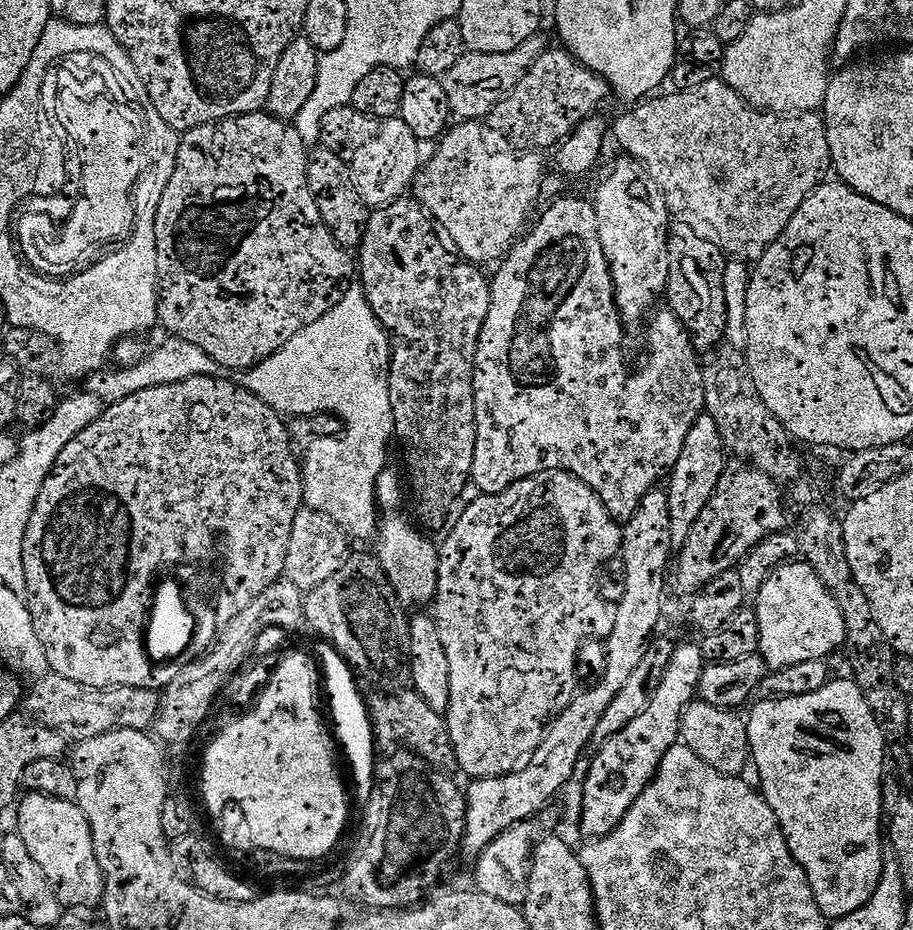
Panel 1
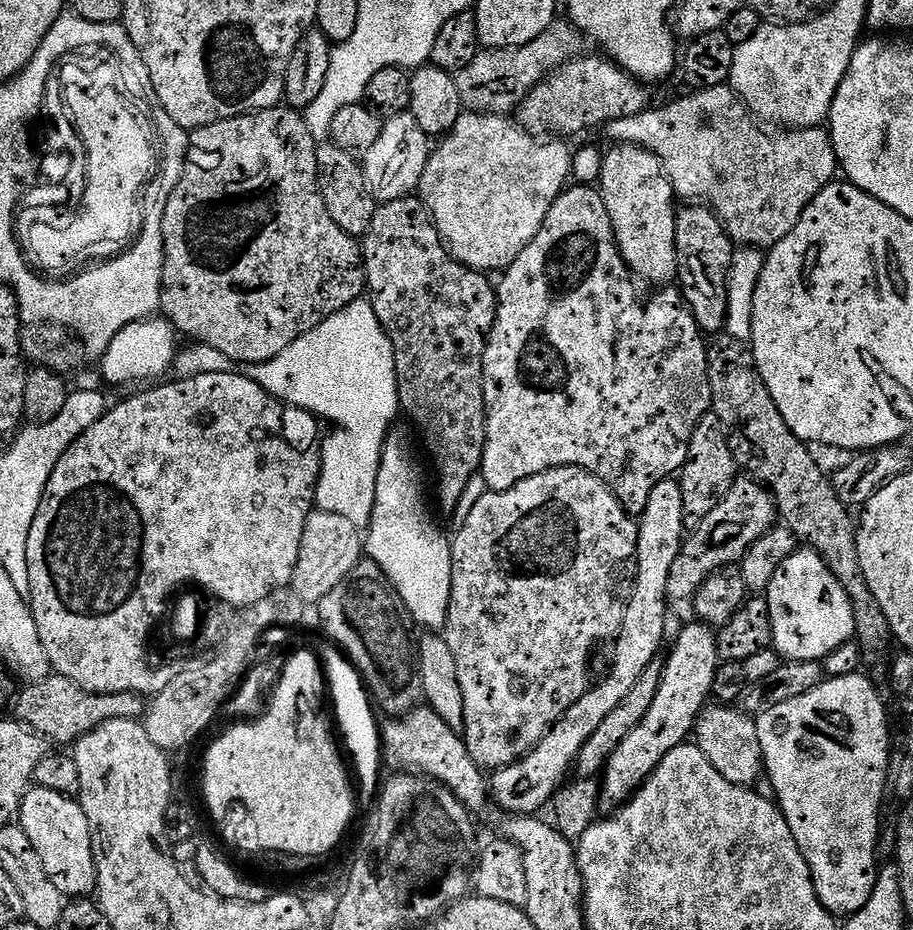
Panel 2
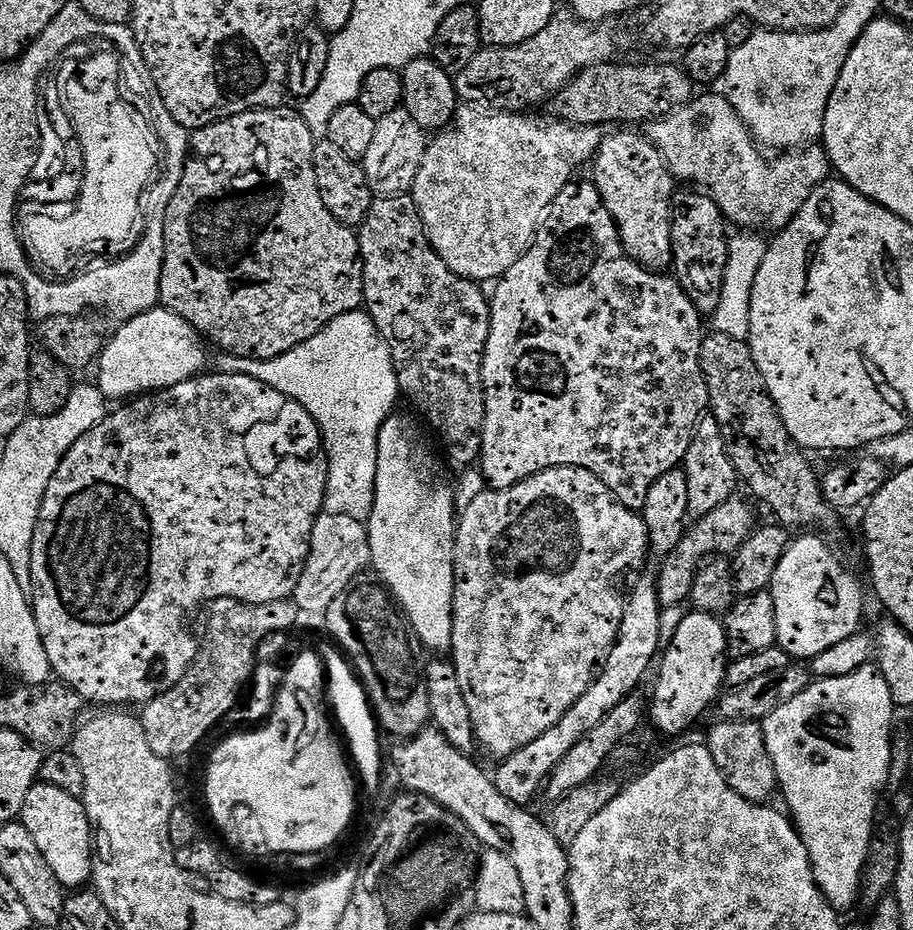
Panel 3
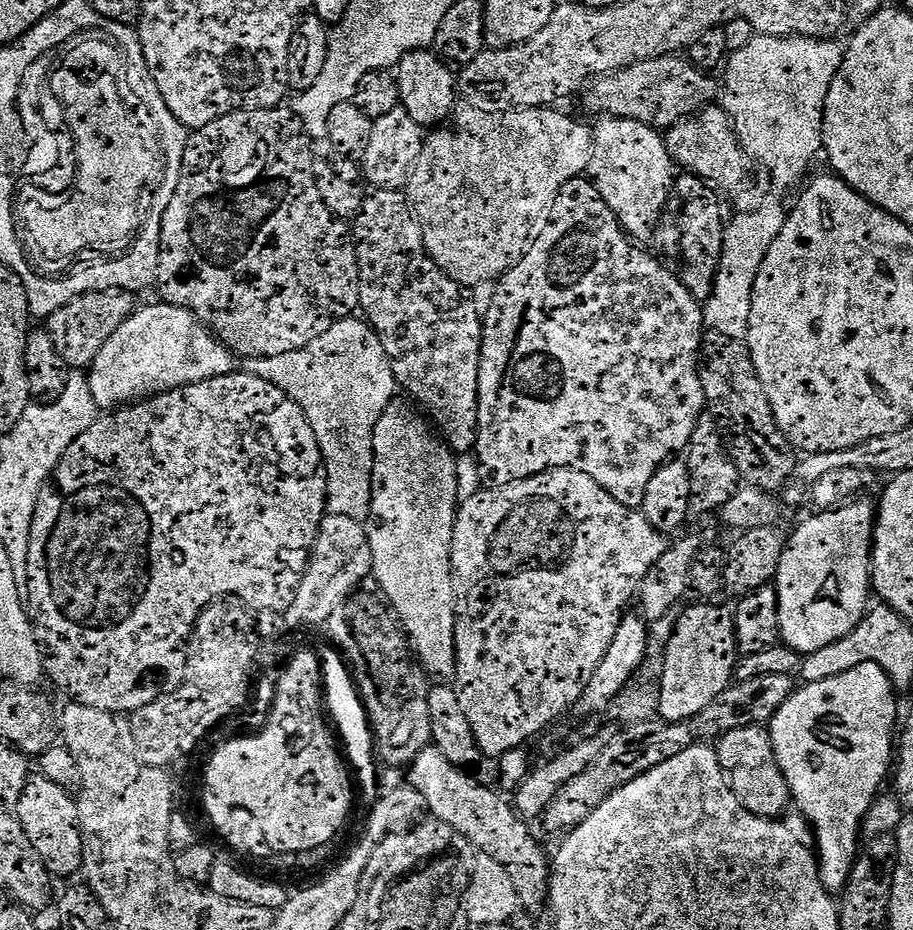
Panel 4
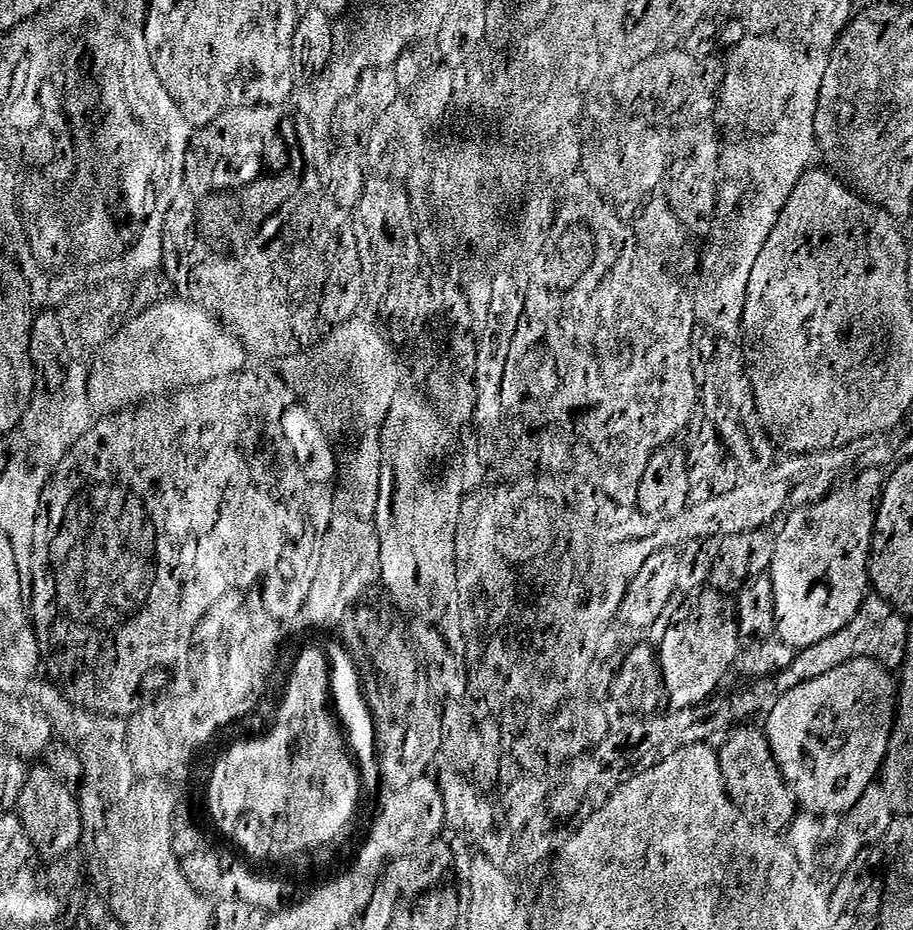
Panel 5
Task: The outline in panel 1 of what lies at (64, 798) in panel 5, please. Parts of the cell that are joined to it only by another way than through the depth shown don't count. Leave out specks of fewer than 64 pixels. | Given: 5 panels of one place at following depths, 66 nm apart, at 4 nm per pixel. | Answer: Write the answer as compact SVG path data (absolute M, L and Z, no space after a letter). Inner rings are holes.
M40 792L26 796L18 804L20 820L24 823L24 828L21 827L18 833L28 845L30 854L42 866L61 901L68 906L73 904L76 908L92 908L100 899L103 901L106 896L106 877L102 861L96 853L92 826L79 803L44 796Z

